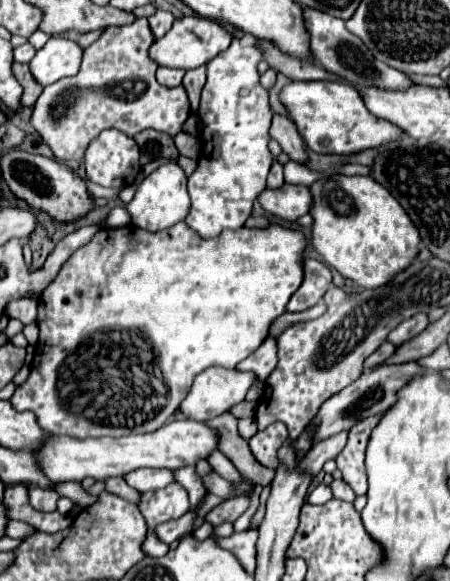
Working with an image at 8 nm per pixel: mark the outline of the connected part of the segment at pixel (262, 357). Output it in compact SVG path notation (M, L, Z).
M267 338L249 358L245 358L237 366L237 370L253 372L262 382L265 382L271 370L275 368L275 364L277 364L277 344L275 344L275 338Z

